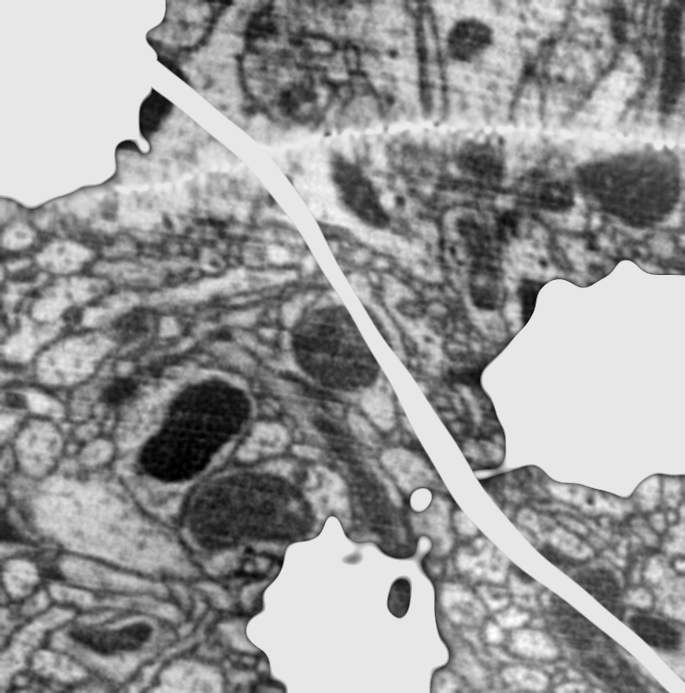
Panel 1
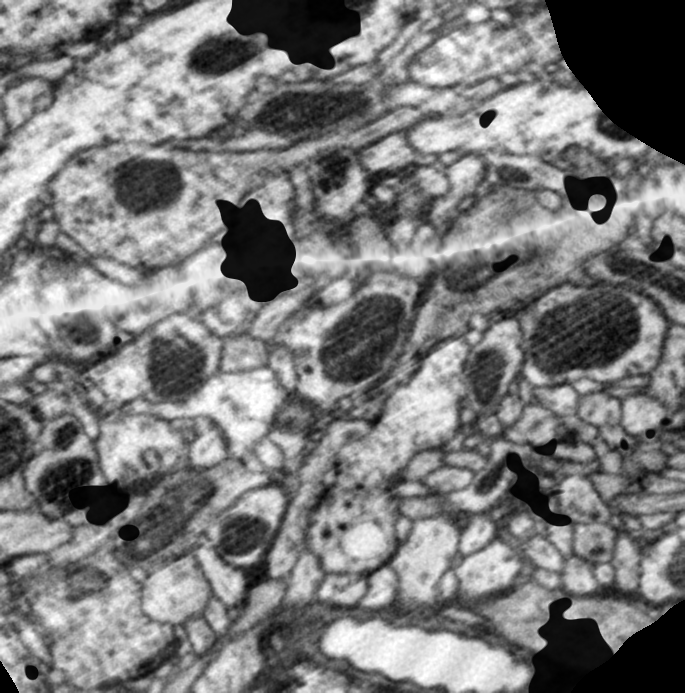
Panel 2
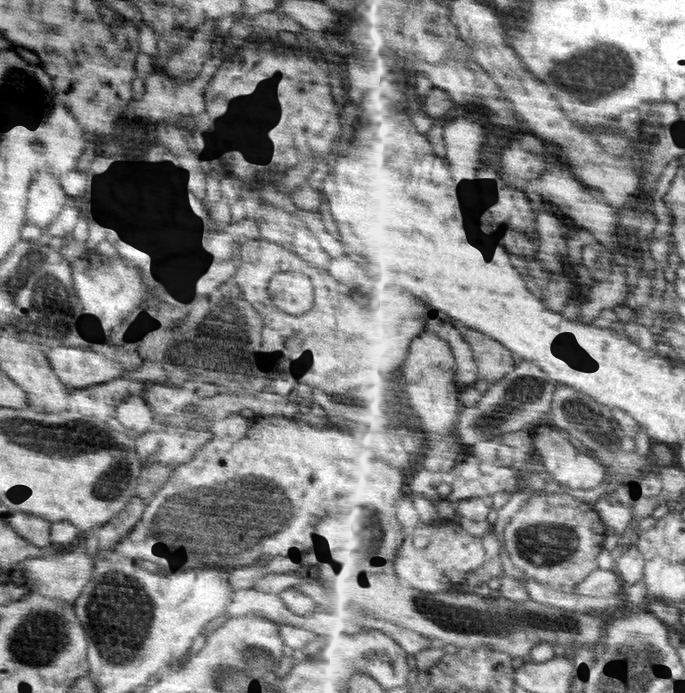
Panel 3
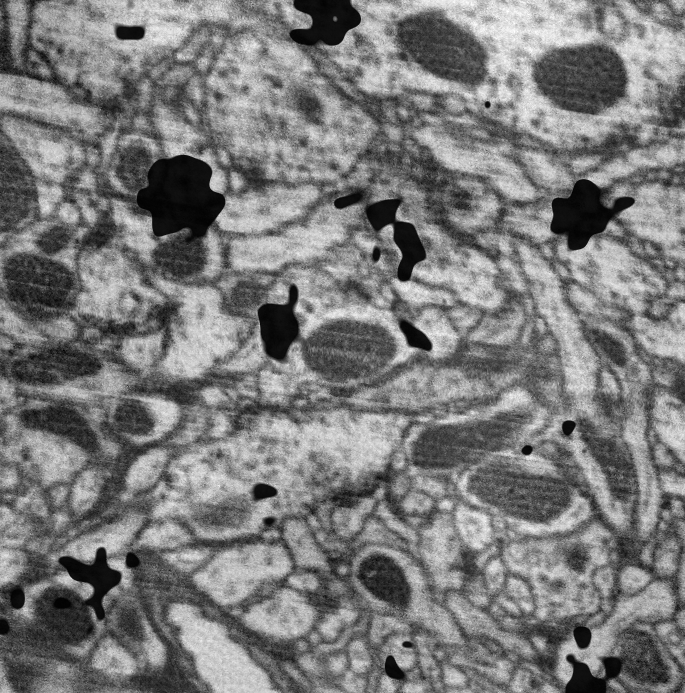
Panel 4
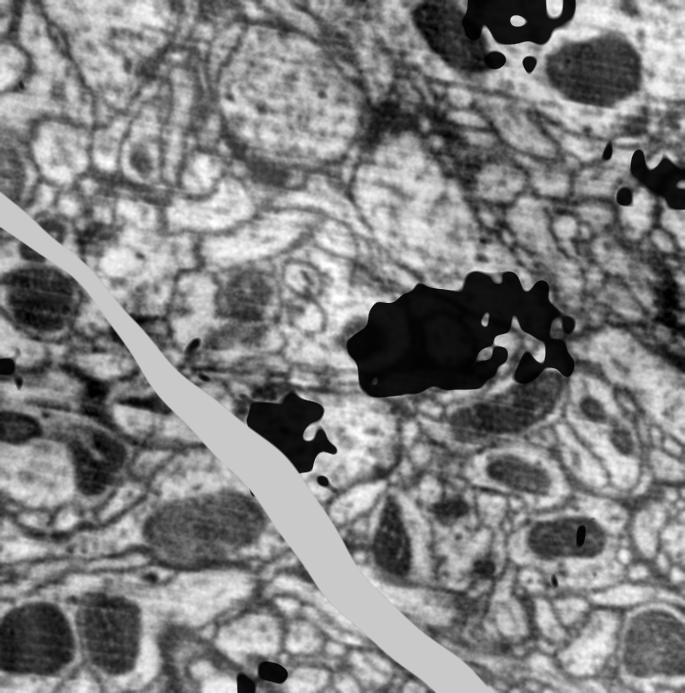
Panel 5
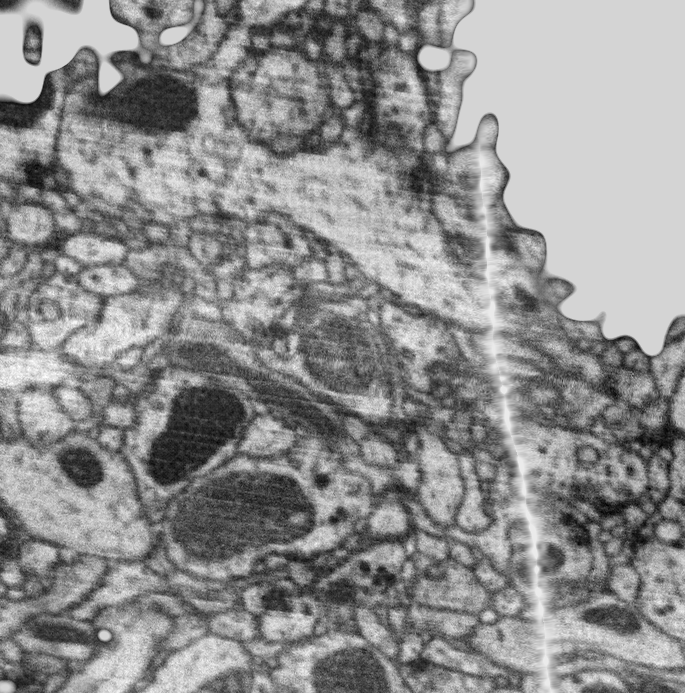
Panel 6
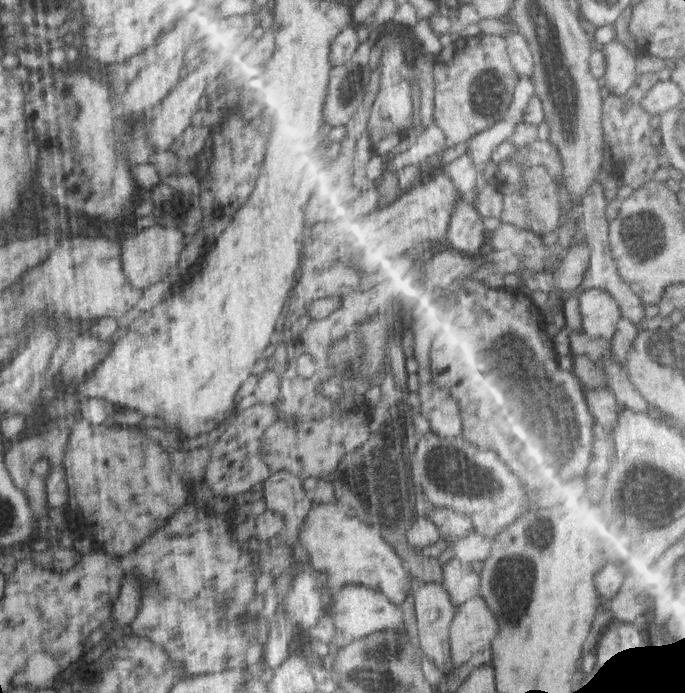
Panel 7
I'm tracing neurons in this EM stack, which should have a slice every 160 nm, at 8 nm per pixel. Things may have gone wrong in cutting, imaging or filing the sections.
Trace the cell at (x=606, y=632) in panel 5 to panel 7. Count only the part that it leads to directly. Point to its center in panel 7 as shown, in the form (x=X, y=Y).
(x=620, y=72)

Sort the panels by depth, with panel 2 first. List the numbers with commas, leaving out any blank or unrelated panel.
2, 4, 5, 3, 7, 6, 1

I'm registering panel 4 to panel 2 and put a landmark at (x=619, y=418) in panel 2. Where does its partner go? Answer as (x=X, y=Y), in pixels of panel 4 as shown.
(x=504, y=572)

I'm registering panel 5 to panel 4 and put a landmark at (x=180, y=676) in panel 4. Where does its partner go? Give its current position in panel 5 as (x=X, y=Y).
(x=165, y=690)

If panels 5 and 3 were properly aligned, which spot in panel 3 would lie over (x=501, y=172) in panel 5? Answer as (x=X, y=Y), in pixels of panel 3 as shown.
(x=492, y=173)

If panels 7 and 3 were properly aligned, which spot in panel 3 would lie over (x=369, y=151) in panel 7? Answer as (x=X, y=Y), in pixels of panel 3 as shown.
(x=517, y=421)

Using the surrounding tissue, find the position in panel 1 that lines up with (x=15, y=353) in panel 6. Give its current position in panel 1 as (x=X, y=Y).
(x=8, y=355)

